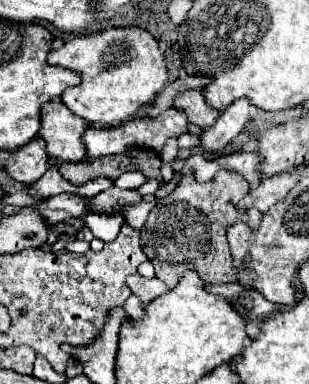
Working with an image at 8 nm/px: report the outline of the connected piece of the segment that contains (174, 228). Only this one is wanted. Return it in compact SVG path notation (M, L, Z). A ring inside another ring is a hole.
M229 170L217 172L209 182L197 182L193 172L183 174L177 188L151 210L145 226L141 228L141 248L155 266L155 274L169 288L175 288L185 270L199 270L201 276L215 284L229 284L239 280L233 266L233 256L227 242L227 228L235 222L245 222L257 230L263 214L255 208L239 210L237 202L249 192L249 184Z

